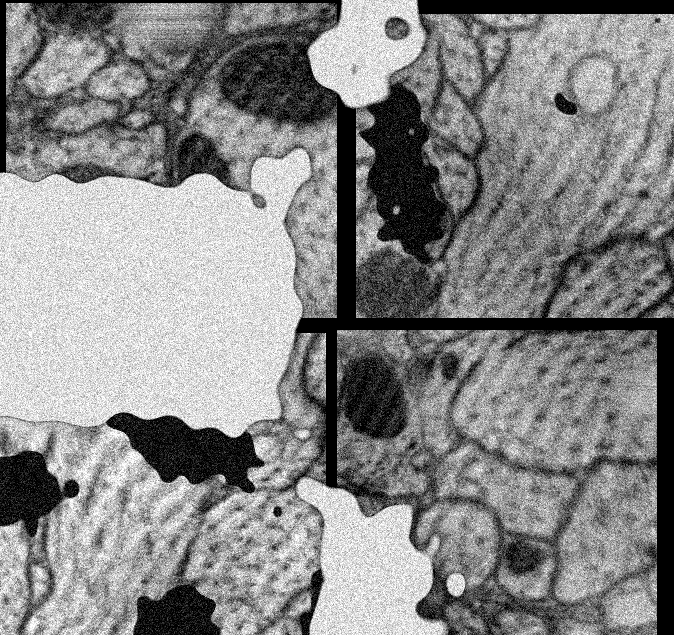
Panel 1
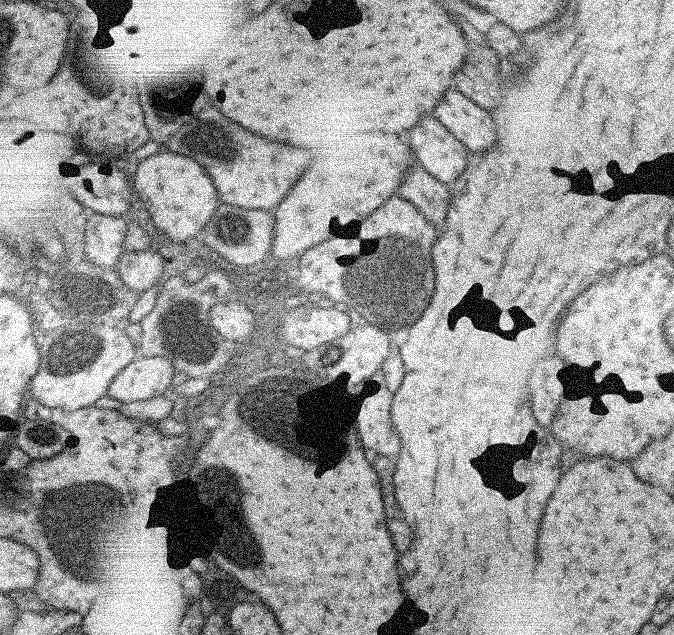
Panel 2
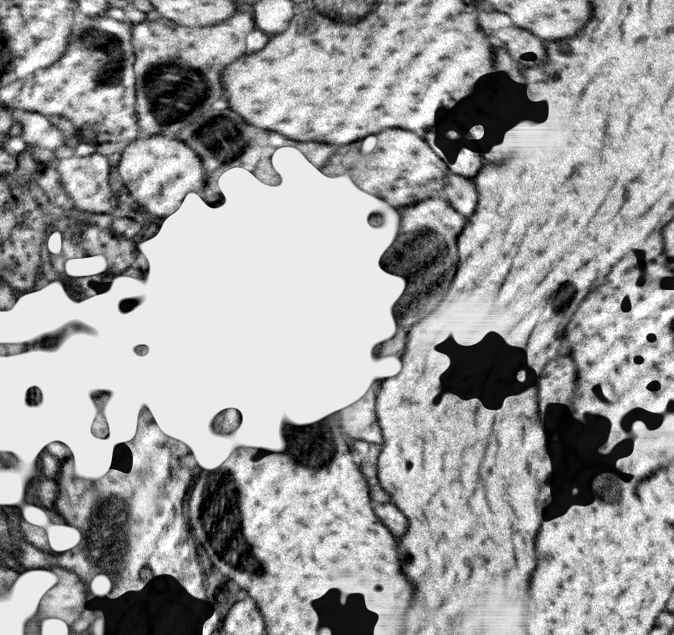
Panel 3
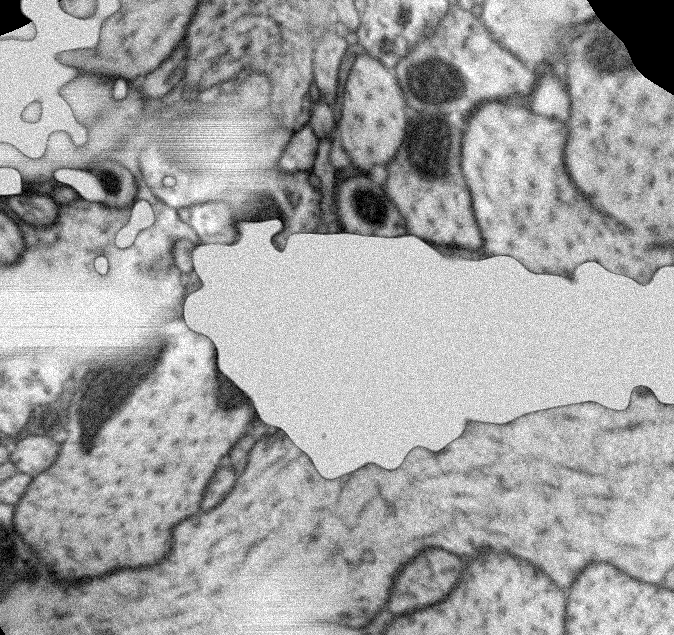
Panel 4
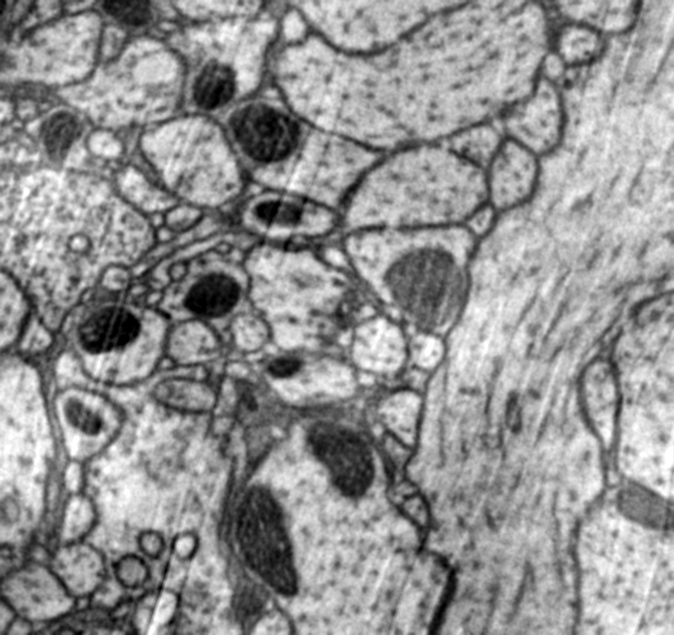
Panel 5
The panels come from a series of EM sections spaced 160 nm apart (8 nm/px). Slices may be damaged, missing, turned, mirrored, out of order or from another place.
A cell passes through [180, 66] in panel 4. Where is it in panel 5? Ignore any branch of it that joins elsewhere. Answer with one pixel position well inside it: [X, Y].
[35, 339]

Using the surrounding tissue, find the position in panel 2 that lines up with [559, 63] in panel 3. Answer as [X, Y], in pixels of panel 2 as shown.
[556, 65]

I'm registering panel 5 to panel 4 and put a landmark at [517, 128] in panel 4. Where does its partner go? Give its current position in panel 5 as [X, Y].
[287, 53]

